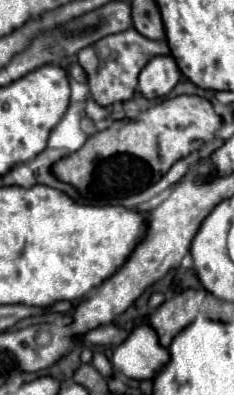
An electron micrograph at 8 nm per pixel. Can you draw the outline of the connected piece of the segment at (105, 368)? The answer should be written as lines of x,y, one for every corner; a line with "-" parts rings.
95,351
93,353
92,365
101,372
103,378
109,378
111,376
111,362
101,352

